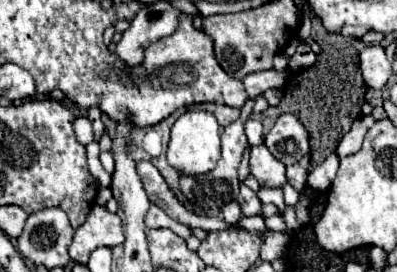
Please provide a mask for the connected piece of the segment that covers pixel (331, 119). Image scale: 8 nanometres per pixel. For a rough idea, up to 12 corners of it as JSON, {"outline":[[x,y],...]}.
{"outline":[[327,33],[281,103],[251,119],[269,131],[293,113],[311,135],[311,163],[335,153],[361,115],[361,39]]}

